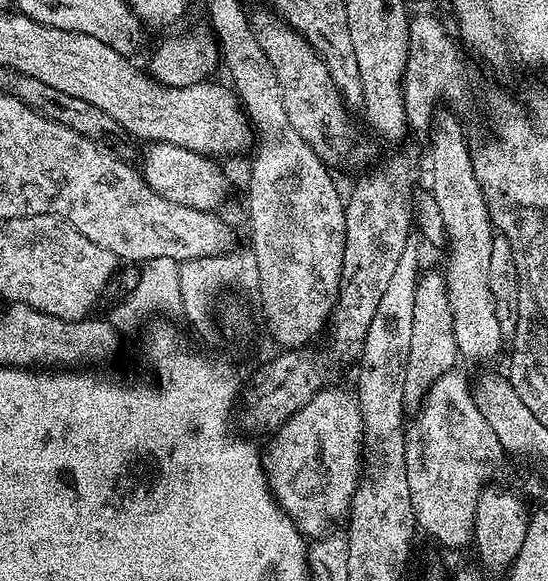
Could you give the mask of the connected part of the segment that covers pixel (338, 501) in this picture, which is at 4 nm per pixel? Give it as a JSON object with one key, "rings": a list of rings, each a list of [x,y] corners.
{"rings":[[[326,386],[317,392],[313,398],[305,406],[303,406],[294,416],[287,418],[285,424],[276,429],[272,433],[273,441],[269,444],[269,453],[263,456],[263,463],[267,473],[267,487],[273,491],[273,499],[281,505],[281,510],[286,512],[295,523],[297,529],[300,530],[302,536],[306,538],[320,538],[330,531],[329,528],[336,520],[344,521],[353,507],[353,495],[355,495],[357,486],[363,475],[363,441],[365,438],[365,427],[363,426],[363,418],[361,417],[361,407],[357,401],[356,391],[345,388],[332,388]]]}

